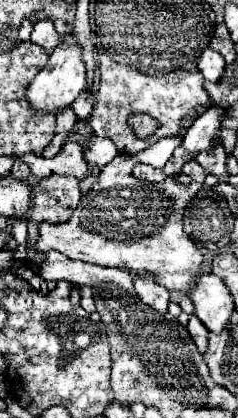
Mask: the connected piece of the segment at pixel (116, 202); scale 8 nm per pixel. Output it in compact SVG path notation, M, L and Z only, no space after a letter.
M118 155L108 163L98 175L102 179L96 179L94 187L84 195L84 203L74 211L68 223L40 223L40 235L34 247L40 253L56 249L70 259L102 267L124 267L140 277L152 275L162 287L186 293L192 287L192 281L196 281L204 255L182 229L184 209L188 201L198 195L202 183L184 187L174 175L162 183L144 183L132 175L136 163L136 155Z

